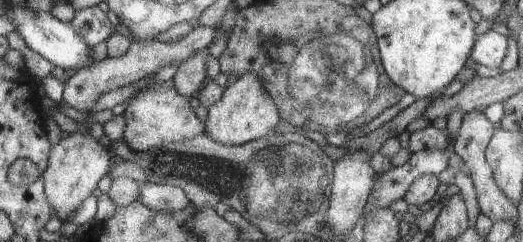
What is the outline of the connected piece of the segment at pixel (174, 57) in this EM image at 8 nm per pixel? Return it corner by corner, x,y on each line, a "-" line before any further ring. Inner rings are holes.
196,23
195,28
185,37
173,42
163,41
131,41
129,50
120,57
106,57
102,61
93,61
80,68
69,81
64,84
62,100
66,106
71,106
91,114
97,102
106,93
121,87
132,85
134,82
145,78
147,75
155,75
164,66
171,63
182,63
191,58
199,50
208,48
215,38
217,28
206,27

